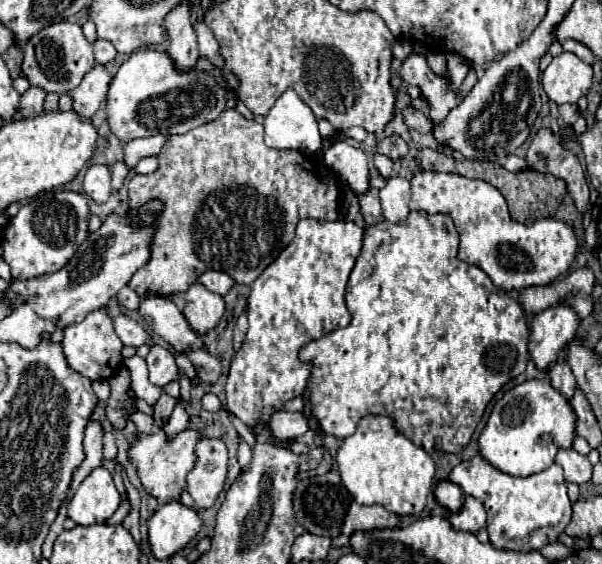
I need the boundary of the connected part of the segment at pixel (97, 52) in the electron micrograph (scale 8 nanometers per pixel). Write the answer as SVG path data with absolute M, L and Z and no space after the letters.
M97 39L97 41L93 44L93 52L94 57L97 59L97 63L111 63L113 59L115 59L115 55L117 55L117 49L109 43L109 41L104 39Z

